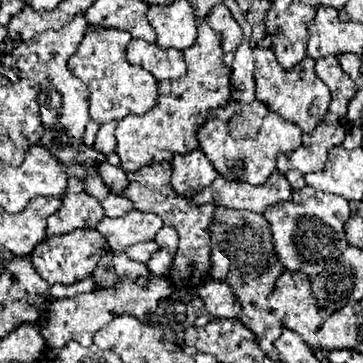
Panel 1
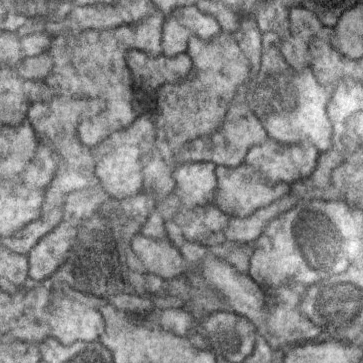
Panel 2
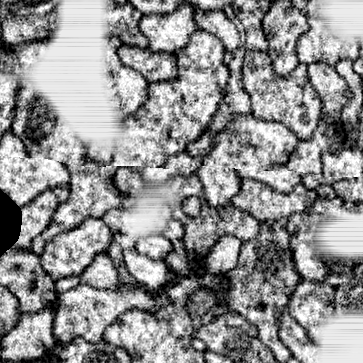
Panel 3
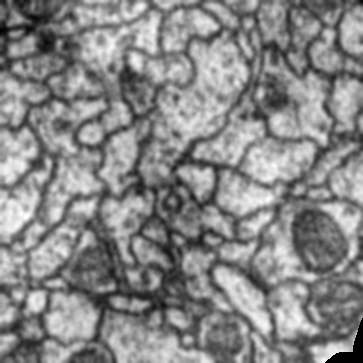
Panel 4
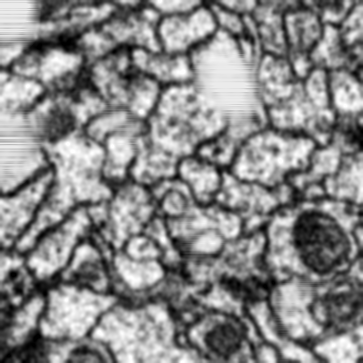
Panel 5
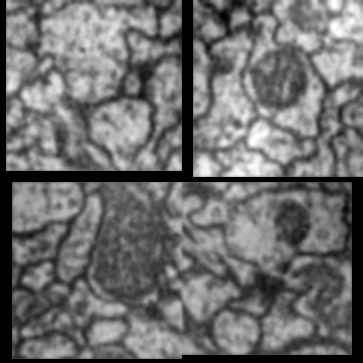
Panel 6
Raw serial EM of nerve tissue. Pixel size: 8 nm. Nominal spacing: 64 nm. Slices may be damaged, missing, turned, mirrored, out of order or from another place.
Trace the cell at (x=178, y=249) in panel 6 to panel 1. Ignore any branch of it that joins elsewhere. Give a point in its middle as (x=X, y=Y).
(x=143, y=252)

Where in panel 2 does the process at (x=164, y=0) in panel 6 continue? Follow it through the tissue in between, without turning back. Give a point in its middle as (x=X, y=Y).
(x=133, y=6)

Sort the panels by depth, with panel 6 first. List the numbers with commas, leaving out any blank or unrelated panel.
6, 2, 4, 5, 3, 1

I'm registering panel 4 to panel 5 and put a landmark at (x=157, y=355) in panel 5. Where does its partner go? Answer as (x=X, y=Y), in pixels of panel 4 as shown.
(x=157, y=355)

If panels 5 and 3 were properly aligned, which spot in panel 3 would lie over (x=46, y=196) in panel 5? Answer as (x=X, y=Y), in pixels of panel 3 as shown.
(x=63, y=198)

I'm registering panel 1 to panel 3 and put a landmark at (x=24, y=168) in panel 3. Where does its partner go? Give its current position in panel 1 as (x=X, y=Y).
(x=17, y=173)

